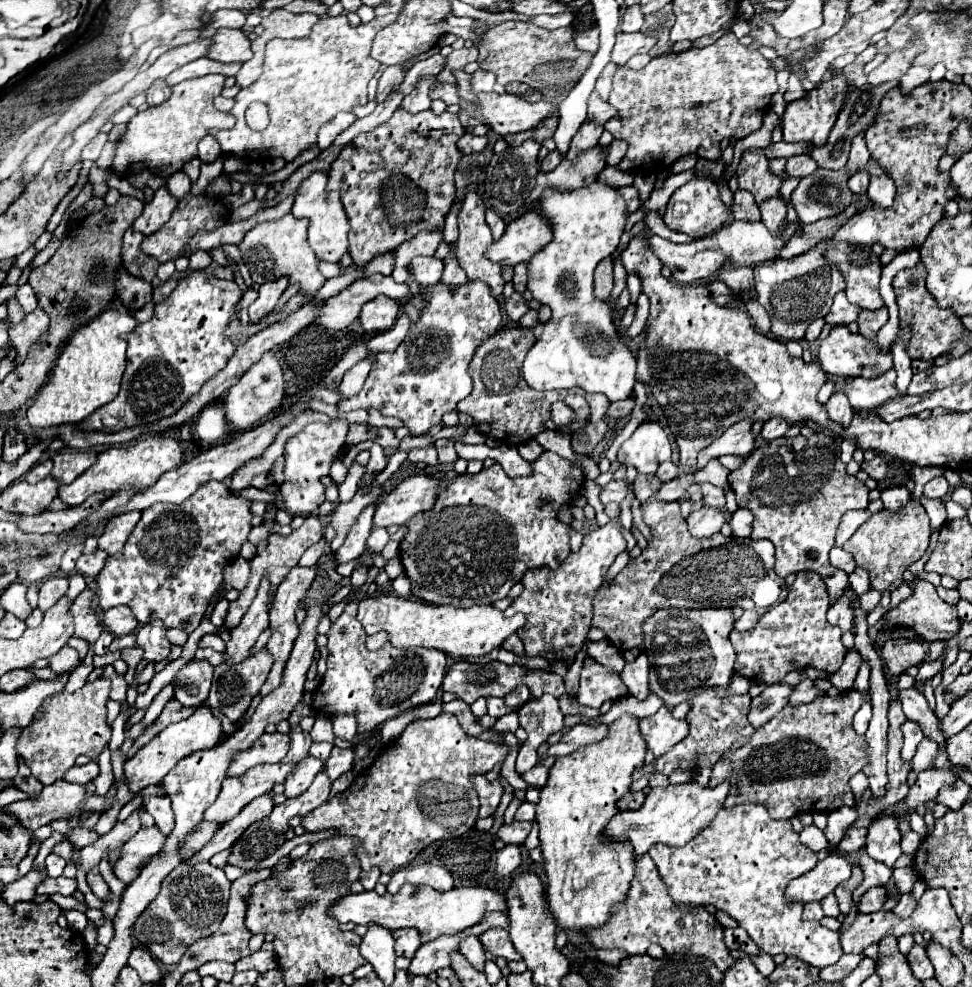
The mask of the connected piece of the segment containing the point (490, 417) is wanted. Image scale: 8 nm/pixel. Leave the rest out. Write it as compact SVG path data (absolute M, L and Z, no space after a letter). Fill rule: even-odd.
M504 327L488 341L484 341L472 359L470 375L474 381L472 393L458 403L458 411L470 413L476 423L476 431L498 439L508 445L522 445L528 439L534 439L538 433L546 431L546 421L552 417L550 407L554 401L560 401L564 395L564 403L574 411L574 423L588 423L590 409L584 399L584 391L580 387L564 389L564 391L536 391L528 387L522 377L522 361L528 349L536 343L536 337L530 329L524 327Z

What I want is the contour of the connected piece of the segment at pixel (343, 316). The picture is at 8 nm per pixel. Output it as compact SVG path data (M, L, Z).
M384 275L358 279L356 283L352 283L352 287L346 287L340 295L324 303L314 323L330 331L346 329L360 315L360 307L376 299L378 295L386 295L388 299L400 301L410 297L410 287L406 283L396 283L392 277Z

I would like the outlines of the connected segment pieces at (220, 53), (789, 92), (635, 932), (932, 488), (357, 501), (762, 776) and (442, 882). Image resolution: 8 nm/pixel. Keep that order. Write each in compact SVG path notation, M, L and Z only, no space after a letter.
M218 29L212 37L212 43L206 53L208 59L230 63L230 61L248 61L252 57L250 39L240 29Z
M790 75L790 79L788 79L788 89L786 89L786 93L784 93L784 101L790 103L790 101L796 101L796 99L802 99L804 95L806 95L806 91L804 91L800 79L798 79L796 75Z
M648 855L636 859L636 875L628 891L628 899L624 901L624 907L620 907L620 911L616 911L616 915L612 915L612 919L608 919L604 927L588 931L586 937L596 949L620 947L628 951L628 955L640 955L646 953L652 943L658 943L666 953L704 955L712 959L716 967L720 967L720 971L726 971L734 965L730 949L724 943L724 929L714 919L714 915L710 915L706 909L696 909L692 913L680 911L668 895L668 889L664 887L664 881L660 879Z
M934 477L924 485L924 497L942 499L948 493L948 481L944 477Z
M374 487L368 495L356 493L352 501L348 501L348 503L338 503L338 505L336 505L336 509L334 509L332 515L330 515L330 525L334 527L334 533L336 533L336 535L334 535L334 541L330 543L332 551L338 551L338 549L340 549L342 541L344 541L344 535L348 533L348 527L356 521L356 515L360 515L362 507L368 505L368 503L372 503L372 499L376 499L378 495L380 495L380 487Z
M848 689L838 693L836 697L820 695L812 703L804 705L786 705L778 715L774 715L768 723L760 725L748 739L740 737L714 765L710 785L732 779L732 791L726 799L726 807L734 807L738 803L760 803L766 805L772 819L790 819L796 813L822 811L830 813L844 805L854 805L854 793L848 785L848 779L862 771L868 763L868 743L864 735L858 735L852 727L854 713L862 707L864 699L870 697L870 691Z
M430 863L402 867L396 873L392 873L392 879L388 883L388 893L398 893L404 883L410 883L414 887L428 885L436 891L448 891L448 889L454 887L452 875L444 867L430 865Z

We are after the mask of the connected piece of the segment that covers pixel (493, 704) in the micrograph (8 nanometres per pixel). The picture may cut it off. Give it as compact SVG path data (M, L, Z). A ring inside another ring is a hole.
M490 697L488 699L488 715L492 715L492 717L498 719L498 717L506 715L508 711L512 711L512 709L508 709L502 699L496 699L496 697Z

